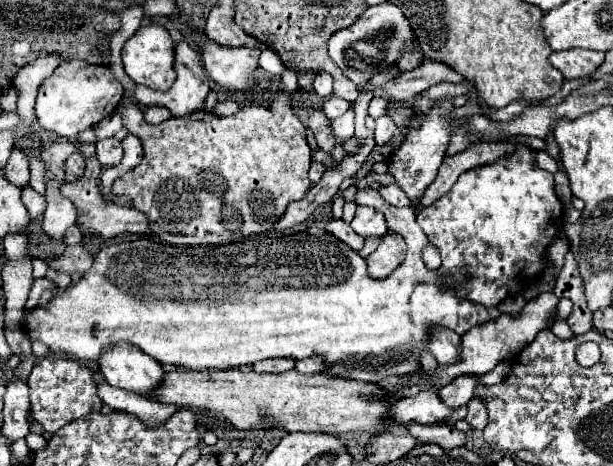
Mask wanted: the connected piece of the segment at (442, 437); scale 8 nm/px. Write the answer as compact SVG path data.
M410 424L408 430L418 442L438 444L444 450L452 450L456 446L464 446L464 442L466 442L466 434L456 430L452 424L434 424L434 426Z

